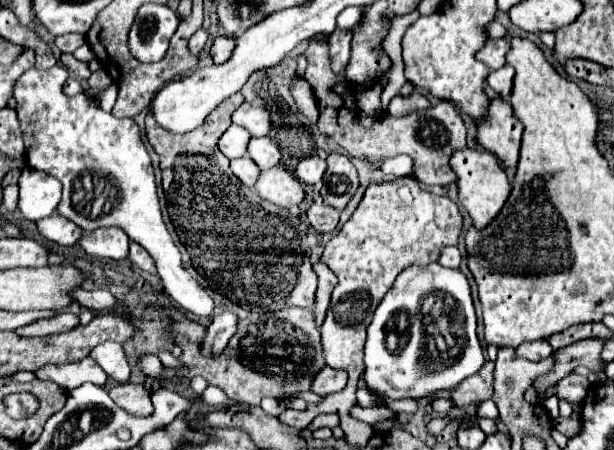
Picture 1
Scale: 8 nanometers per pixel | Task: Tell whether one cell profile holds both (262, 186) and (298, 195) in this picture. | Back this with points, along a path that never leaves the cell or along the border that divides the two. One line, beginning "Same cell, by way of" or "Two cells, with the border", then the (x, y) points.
Same cell, by way of (280, 189)

